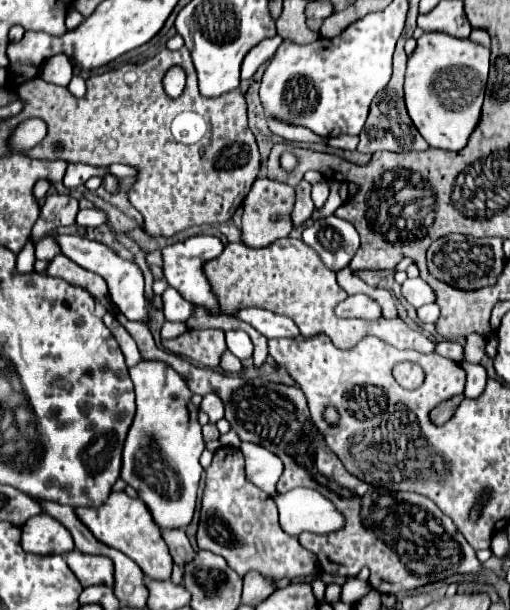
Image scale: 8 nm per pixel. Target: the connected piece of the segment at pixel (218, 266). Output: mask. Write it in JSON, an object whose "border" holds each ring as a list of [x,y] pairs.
{"border":[[[283,237],[263,249],[245,247],[243,243],[229,243],[217,259],[211,259],[203,265],[203,273],[211,285],[213,295],[217,295],[217,303],[221,303],[221,309],[227,315],[233,315],[233,311],[241,307],[261,307],[277,315],[291,317],[301,329],[303,337],[327,333],[333,344],[341,349],[355,347],[367,335],[377,335],[381,341],[397,349],[431,353],[435,347],[435,341],[431,341],[419,329],[413,331],[399,318],[380,317],[372,322],[363,319],[337,319],[333,307],[343,301],[347,293],[337,285],[335,273],[323,267],[319,255],[301,239]]]}

